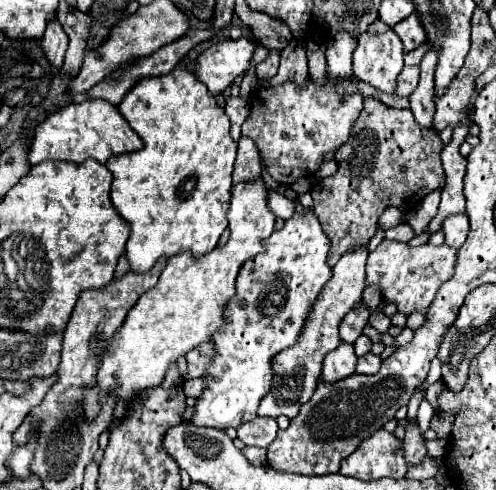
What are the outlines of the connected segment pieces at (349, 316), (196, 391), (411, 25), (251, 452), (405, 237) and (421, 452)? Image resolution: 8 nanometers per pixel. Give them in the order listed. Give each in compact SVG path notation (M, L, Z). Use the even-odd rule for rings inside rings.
M358 303L343 318L339 326L340 339L354 343L358 339L358 335L362 333L362 329L367 325L369 316L368 309L362 307L362 303Z
M200 377L200 379L188 379L184 383L184 391L186 391L188 397L198 397L202 393L202 389L204 389L204 377Z
M412 13L402 23L396 23L394 31L402 39L402 43L404 43L404 53L410 53L412 49L420 47L426 41L426 33L424 33L422 23L420 23L420 19L418 19L416 13Z
M246 446L243 449L243 453L246 456L246 458L249 460L249 462L253 465L267 464L266 448Z
M400 223L400 225L386 231L386 239L396 239L396 241L408 243L412 237L414 237L414 229L408 223Z
M408 423L402 449L404 449L404 461L406 461L408 469L412 469L412 467L420 465L424 459L428 459L428 453L424 447L424 437L416 423Z

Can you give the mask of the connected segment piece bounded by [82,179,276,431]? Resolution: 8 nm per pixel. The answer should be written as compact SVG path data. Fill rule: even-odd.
M264 181L240 183L232 189L230 201L230 239L224 247L216 247L202 259L192 261L188 253L174 255L168 259L158 285L146 291L138 303L128 311L126 321L112 339L102 339L94 335L90 347L98 357L98 383L84 389L82 409L84 419L92 423L100 413L100 399L106 393L116 397L116 407L108 431L118 427L142 391L158 387L170 365L174 365L182 355L196 349L198 345L210 341L214 333L224 325L224 307L236 291L236 277L244 261L264 251L262 241L272 235L276 217L266 205L266 185Z

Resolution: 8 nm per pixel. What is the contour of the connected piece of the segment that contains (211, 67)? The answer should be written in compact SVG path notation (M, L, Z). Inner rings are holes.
M250 37L214 43L198 55L194 73L208 87L208 91L218 97L238 75L248 71L254 47L256 43Z

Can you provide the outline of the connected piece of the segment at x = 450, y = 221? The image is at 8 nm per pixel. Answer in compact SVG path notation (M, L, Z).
M452 215L442 223L442 229L446 235L446 245L458 249L464 245L464 239L468 239L468 217Z

